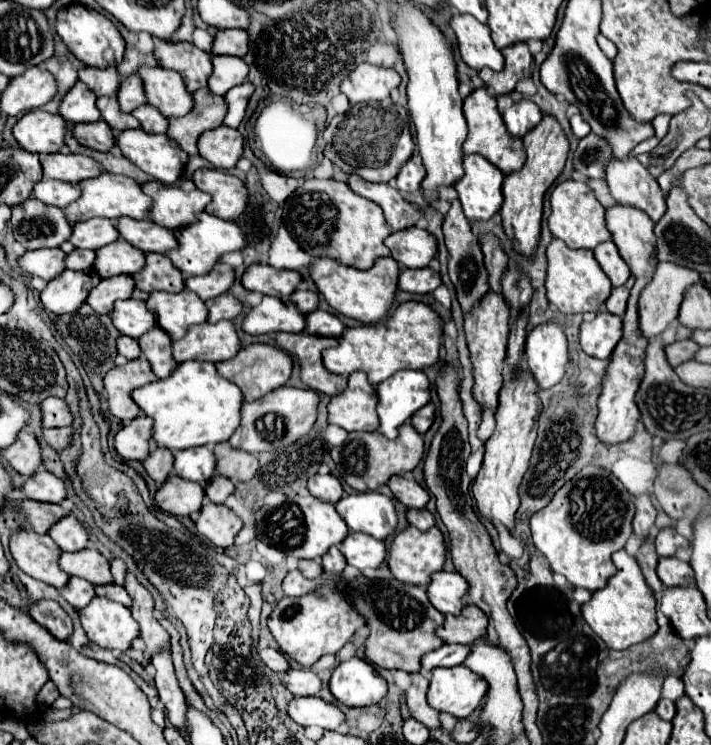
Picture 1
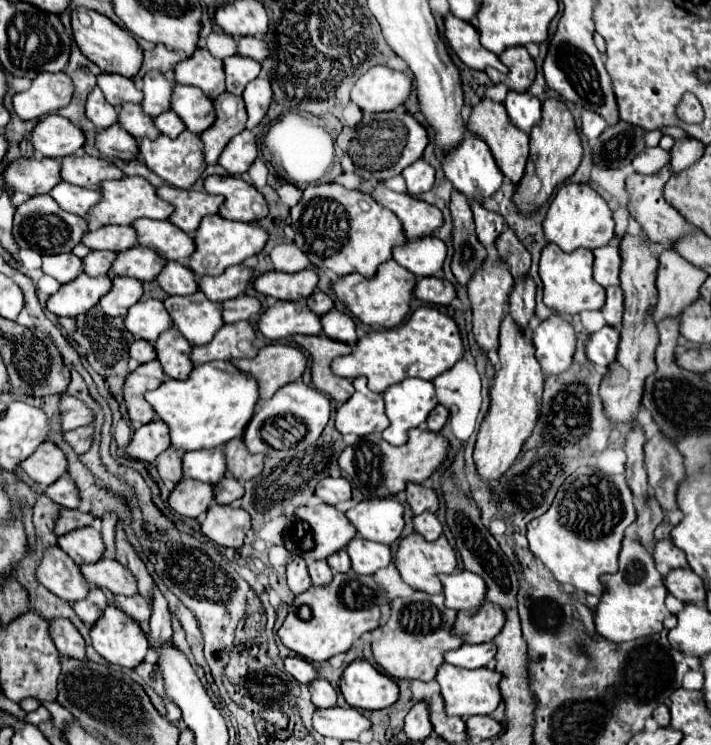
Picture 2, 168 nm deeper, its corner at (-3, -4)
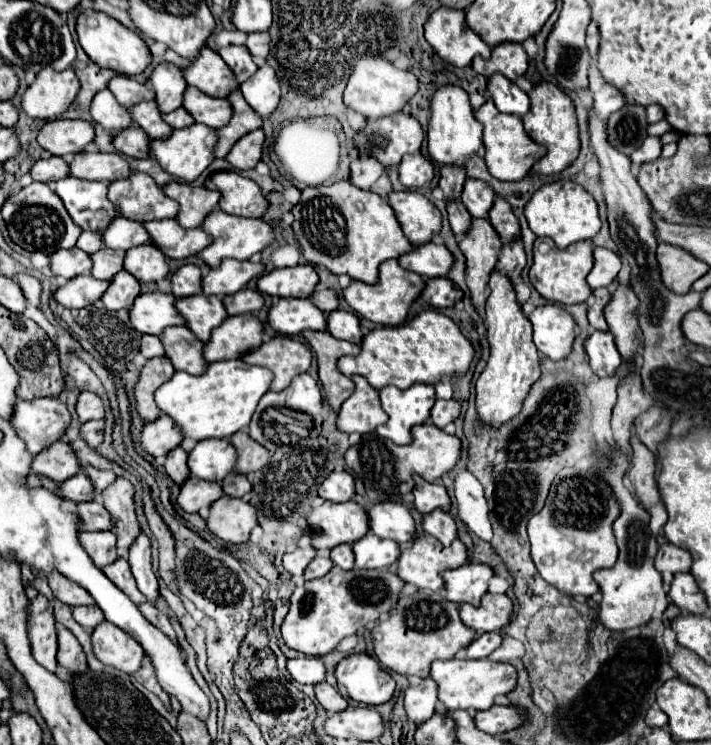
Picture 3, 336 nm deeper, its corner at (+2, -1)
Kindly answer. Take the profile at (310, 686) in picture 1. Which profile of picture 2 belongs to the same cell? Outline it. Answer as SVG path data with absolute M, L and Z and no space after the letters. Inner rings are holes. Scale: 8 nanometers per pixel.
M318 677L316 681L312 681L310 693L312 693L312 703L314 703L316 707L324 707L324 709L326 709L326 707L336 707L338 695L336 695L334 687L332 687L326 679Z

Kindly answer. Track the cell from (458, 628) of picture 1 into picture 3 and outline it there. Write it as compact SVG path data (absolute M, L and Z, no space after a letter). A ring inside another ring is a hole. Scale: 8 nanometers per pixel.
M485 594L479 606L471 604L461 606L461 620L477 634L483 634L503 628L509 622L511 610L513 602L505 594Z

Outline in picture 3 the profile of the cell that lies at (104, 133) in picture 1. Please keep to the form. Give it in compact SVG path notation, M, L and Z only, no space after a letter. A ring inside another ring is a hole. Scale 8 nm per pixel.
M129 126L113 136L113 146L133 158L149 158L149 136L139 126Z

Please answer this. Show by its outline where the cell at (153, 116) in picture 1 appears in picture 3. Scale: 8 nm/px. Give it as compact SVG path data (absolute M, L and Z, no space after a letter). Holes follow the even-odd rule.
M177 108L175 112L163 114L163 120L165 120L171 128L185 128L185 126L191 126L191 124L193 124L193 118L191 118L183 108Z

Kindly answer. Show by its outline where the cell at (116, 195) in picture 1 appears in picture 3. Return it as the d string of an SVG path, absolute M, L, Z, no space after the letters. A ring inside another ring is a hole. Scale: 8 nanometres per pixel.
M133 172L125 180L115 180L109 184L109 200L113 202L117 216L147 222L175 218L179 204L163 194L149 174Z

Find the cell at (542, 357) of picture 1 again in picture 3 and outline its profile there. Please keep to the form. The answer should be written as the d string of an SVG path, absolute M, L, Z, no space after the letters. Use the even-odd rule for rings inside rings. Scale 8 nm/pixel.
M559 304L535 308L529 316L529 322L533 324L533 342L543 356L551 360L563 360L571 354L575 322Z

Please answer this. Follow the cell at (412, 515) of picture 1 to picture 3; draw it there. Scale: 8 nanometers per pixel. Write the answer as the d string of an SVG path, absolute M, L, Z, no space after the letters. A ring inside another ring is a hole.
M433 510L433 512L425 514L423 516L423 530L425 530L425 534L431 534L433 538L437 538L443 546L451 544L457 538L455 520L443 510Z

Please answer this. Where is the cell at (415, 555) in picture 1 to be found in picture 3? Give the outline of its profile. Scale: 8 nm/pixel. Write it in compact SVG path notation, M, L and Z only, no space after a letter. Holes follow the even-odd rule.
M423 534L413 540L411 548L401 552L397 574L401 580L415 584L417 588L443 590L439 572L459 568L465 562L467 550L459 540L453 540L451 546L443 546L433 536Z

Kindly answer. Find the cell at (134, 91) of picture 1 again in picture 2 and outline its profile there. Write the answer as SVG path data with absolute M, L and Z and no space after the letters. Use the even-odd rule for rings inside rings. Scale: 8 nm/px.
M148 71L144 77L144 101L142 109L144 113L156 117L168 109L172 109L170 97L172 97L172 87L176 85L174 79L166 79L160 71Z

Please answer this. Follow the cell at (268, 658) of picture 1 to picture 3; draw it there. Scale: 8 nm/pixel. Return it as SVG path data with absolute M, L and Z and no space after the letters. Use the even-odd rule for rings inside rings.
M295 658L287 660L287 672L299 684L317 684L325 678L325 666L321 658Z

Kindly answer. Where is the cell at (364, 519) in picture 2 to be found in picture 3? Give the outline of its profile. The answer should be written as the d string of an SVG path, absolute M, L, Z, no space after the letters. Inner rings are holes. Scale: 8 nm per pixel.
M379 502L365 508L369 518L369 530L379 538L405 544L415 534L415 522L409 510L397 502Z

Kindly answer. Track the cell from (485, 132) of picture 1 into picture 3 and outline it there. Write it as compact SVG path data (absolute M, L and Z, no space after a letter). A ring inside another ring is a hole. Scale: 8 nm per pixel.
M487 100L479 110L475 110L475 118L485 126L483 130L483 144L485 144L485 162L489 172L499 178L499 180L521 180L523 176L527 176L527 172L533 168L533 164L537 164L545 152L541 144L535 144L521 120L517 116L507 116L503 112L499 112L493 104L493 100Z

